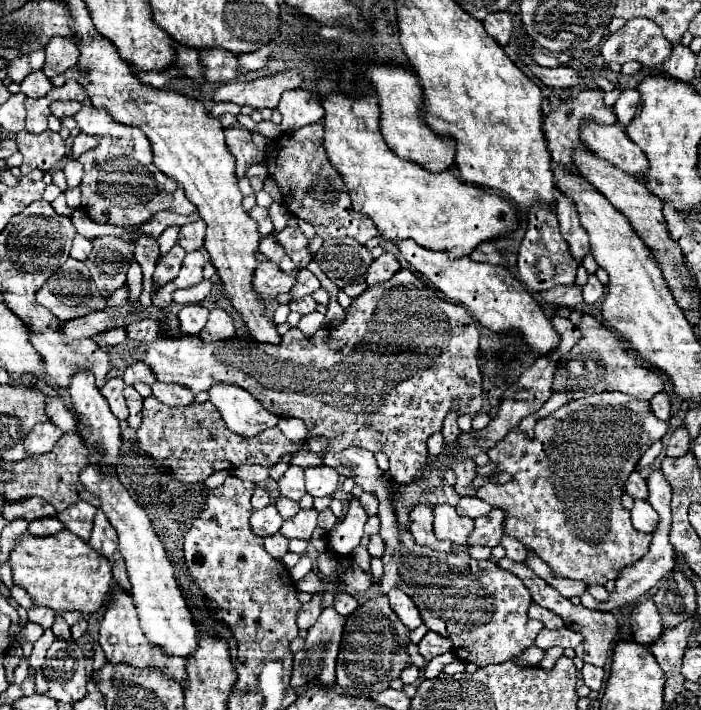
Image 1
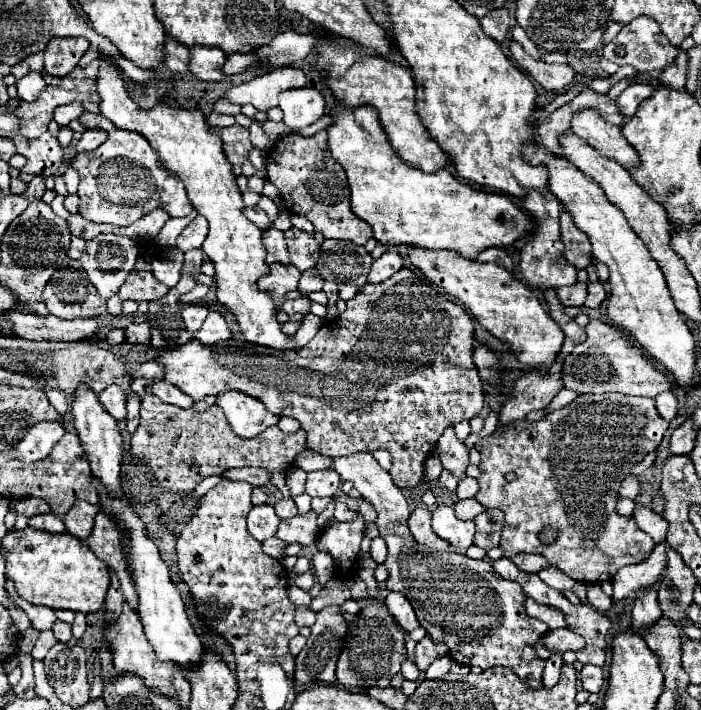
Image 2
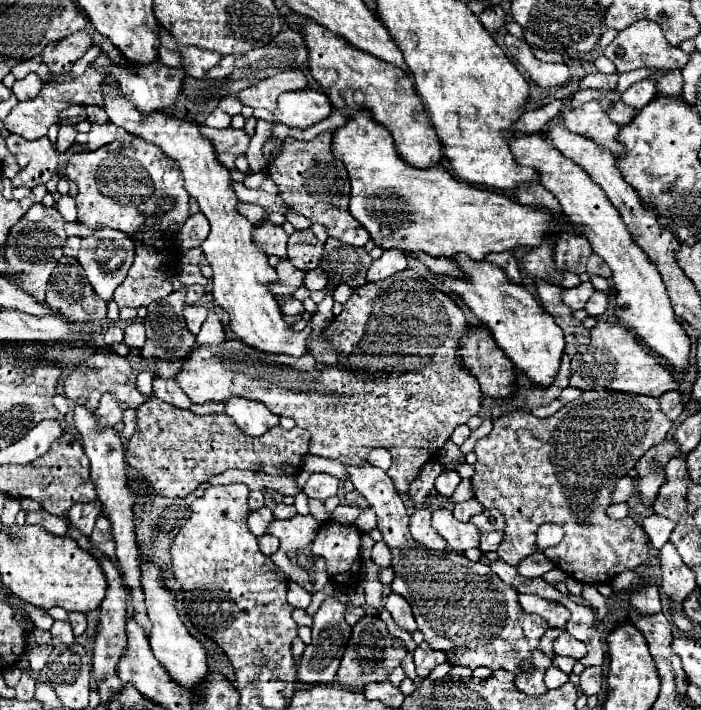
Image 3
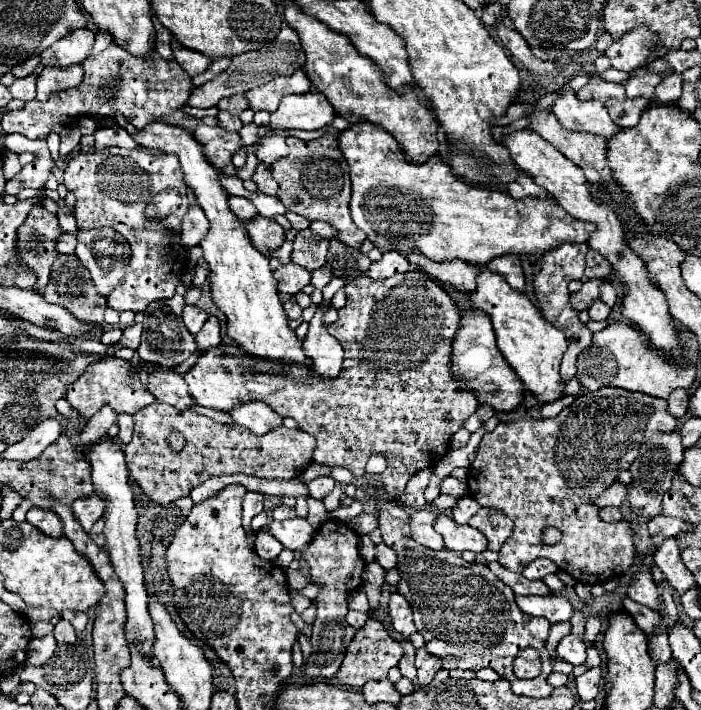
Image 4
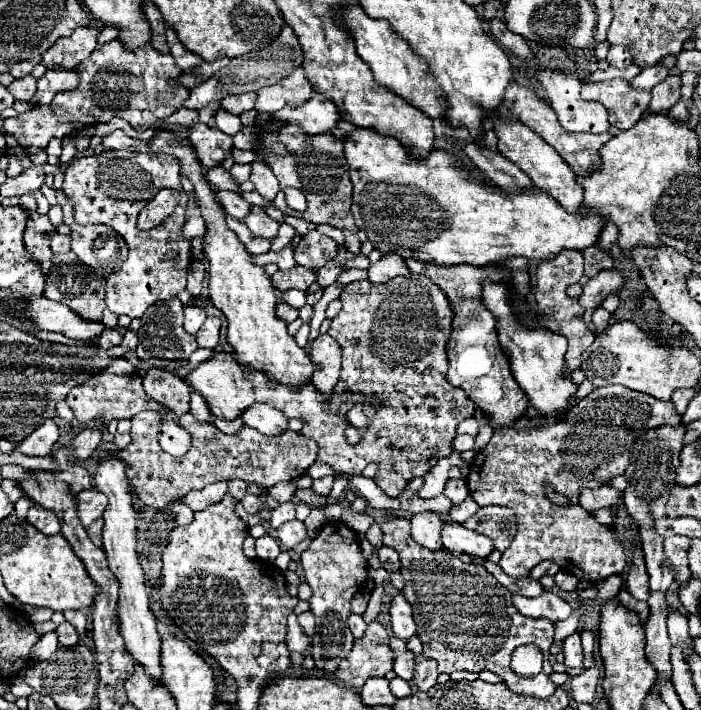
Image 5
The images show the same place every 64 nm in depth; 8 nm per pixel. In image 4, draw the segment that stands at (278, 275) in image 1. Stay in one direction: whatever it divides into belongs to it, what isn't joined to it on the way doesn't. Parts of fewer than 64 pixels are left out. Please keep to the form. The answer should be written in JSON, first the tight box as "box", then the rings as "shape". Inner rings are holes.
{"box":[274,264,310,296],"shape":[[[286,264],[286,266],[280,266],[276,272],[274,272],[274,278],[278,282],[278,290],[280,292],[288,292],[290,296],[300,292],[304,286],[310,284],[310,272],[296,266],[296,264]]]}

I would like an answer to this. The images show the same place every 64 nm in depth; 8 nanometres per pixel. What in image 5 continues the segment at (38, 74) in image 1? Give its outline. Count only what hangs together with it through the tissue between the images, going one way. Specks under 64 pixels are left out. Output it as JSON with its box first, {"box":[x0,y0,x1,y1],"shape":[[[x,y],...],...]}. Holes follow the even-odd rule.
{"box":[8,76,36,102],"shape":[[[24,76],[20,80],[14,80],[10,86],[8,86],[8,92],[16,98],[16,100],[24,100],[24,102],[30,102],[34,92],[36,92],[36,78],[34,76]]]}

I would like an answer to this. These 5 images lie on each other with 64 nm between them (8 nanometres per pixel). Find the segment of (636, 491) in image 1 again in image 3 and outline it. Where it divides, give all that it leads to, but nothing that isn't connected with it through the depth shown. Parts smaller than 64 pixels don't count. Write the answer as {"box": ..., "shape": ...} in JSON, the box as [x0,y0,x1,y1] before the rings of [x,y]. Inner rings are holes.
{"box":[612,476,634,504],"shape":[[[622,476],[612,492],[612,504],[618,504],[618,502],[628,502],[628,498],[634,496],[634,480],[628,478],[628,476]]]}

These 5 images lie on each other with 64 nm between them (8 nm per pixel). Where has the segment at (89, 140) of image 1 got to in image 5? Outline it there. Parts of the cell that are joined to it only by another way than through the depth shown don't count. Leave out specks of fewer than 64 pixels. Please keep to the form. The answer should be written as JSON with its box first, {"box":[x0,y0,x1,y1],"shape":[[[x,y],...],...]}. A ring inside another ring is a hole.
{"box":[102,130,150,152],"shape":[[[114,130],[112,134],[104,136],[102,138],[102,144],[104,148],[122,148],[122,150],[136,150],[136,152],[150,152],[150,146],[144,142],[144,140],[134,140],[134,138],[128,138],[122,130]]]}

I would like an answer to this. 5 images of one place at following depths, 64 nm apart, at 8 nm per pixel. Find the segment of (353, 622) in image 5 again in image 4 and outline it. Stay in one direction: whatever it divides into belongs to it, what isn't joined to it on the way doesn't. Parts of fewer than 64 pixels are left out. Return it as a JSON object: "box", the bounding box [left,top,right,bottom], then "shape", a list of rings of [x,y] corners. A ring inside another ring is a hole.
{"box":[346,610,368,630],"shape":[[[350,610],[348,616],[346,616],[346,622],[356,630],[360,630],[366,624],[366,620],[368,620],[368,614],[366,612],[356,612],[356,610]]]}

